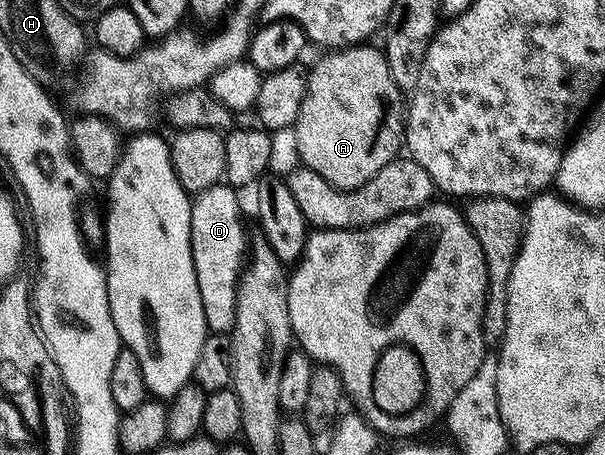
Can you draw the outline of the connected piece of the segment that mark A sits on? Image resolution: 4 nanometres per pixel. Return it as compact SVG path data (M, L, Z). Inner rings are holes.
M357 44L347 48L333 49L331 52L325 53L328 54L325 58L320 58L313 64L312 70L307 71L308 91L302 100L302 108L298 112L298 120L295 124L300 162L310 167L314 172L318 172L318 176L325 178L331 186L335 186L338 190L353 190L362 184L366 184L366 180L370 180L370 176L374 176L386 164L390 164L390 160L397 157L402 150L404 123L406 121L406 98L390 72L388 61L384 58L383 49L376 47L375 50L374 47L368 45L372 44Z

